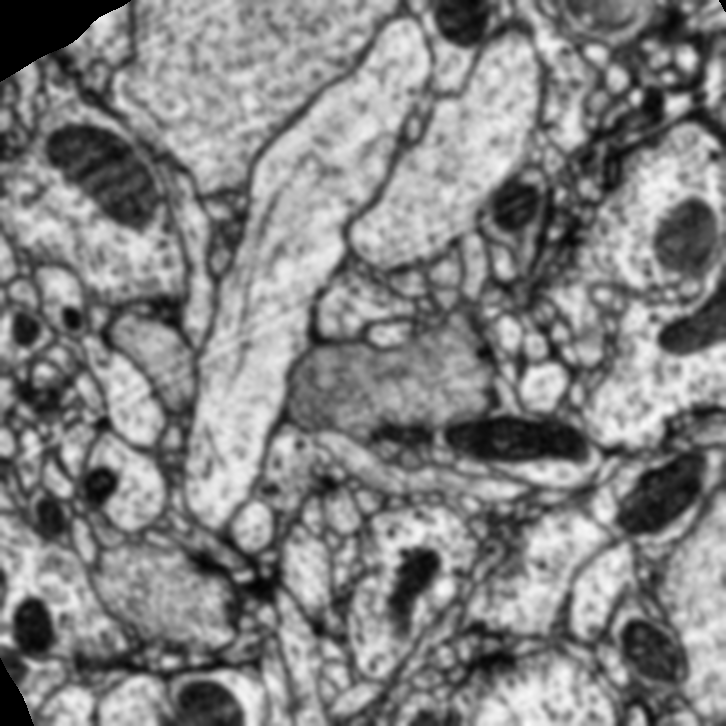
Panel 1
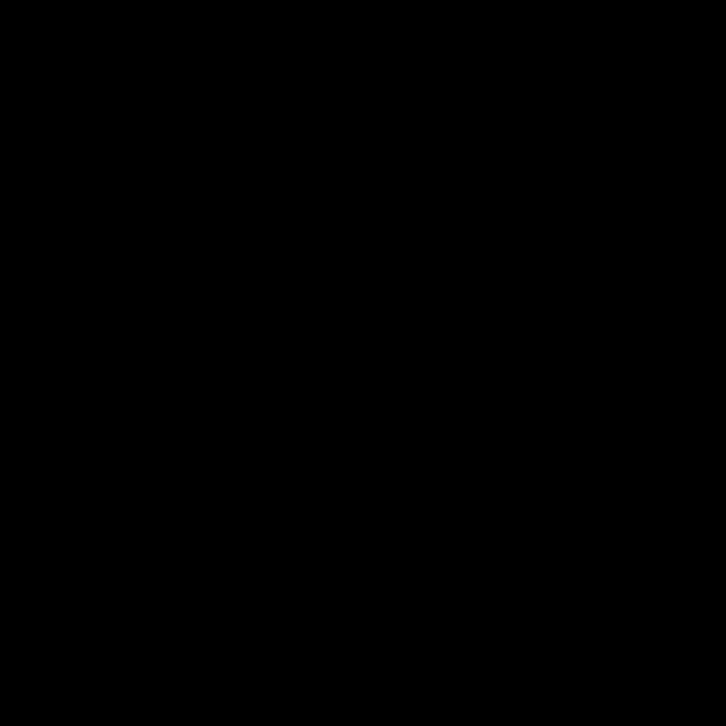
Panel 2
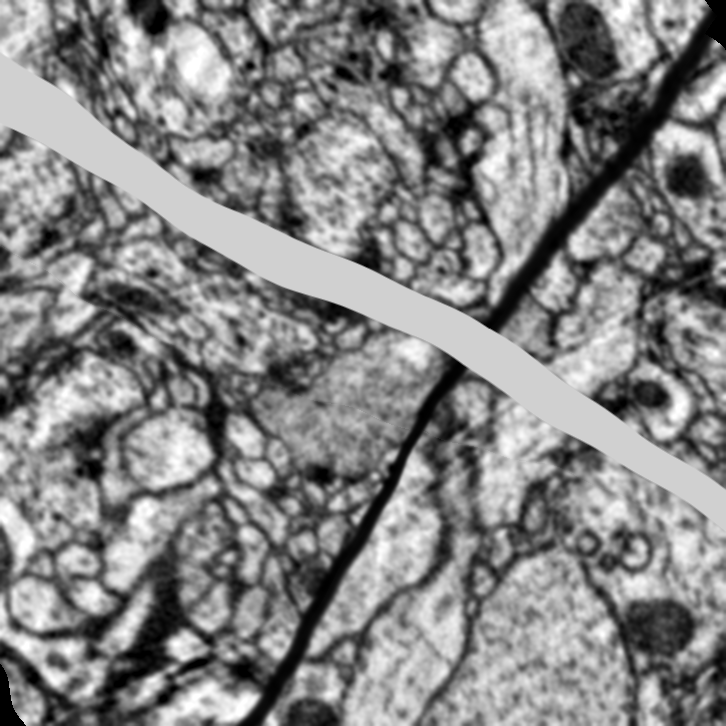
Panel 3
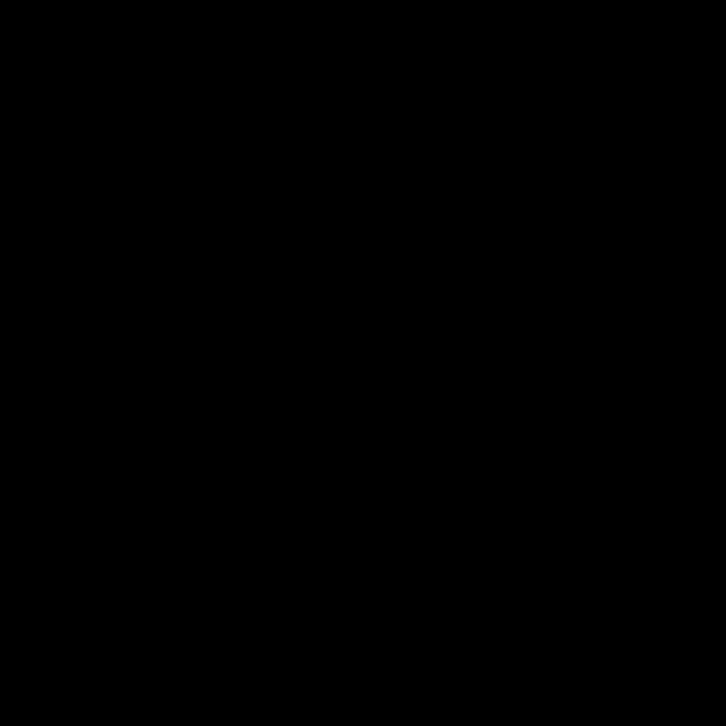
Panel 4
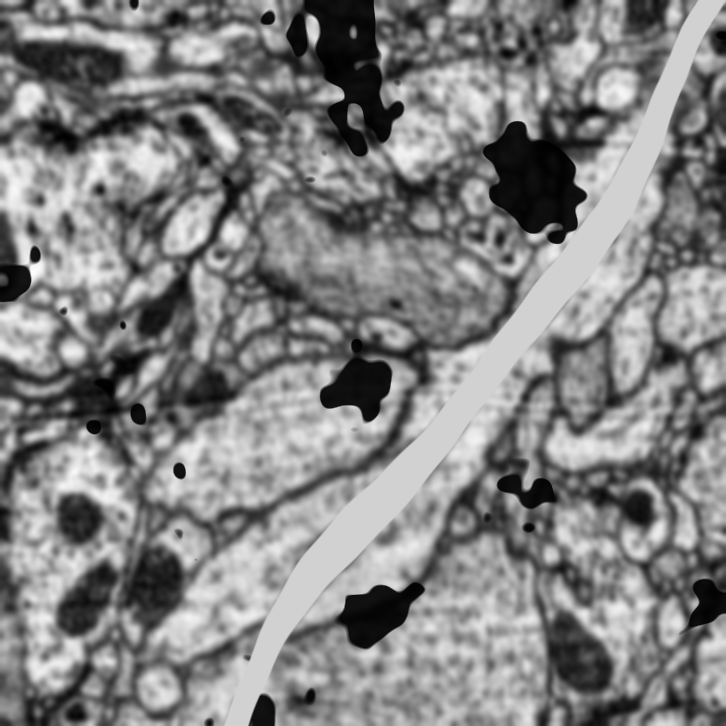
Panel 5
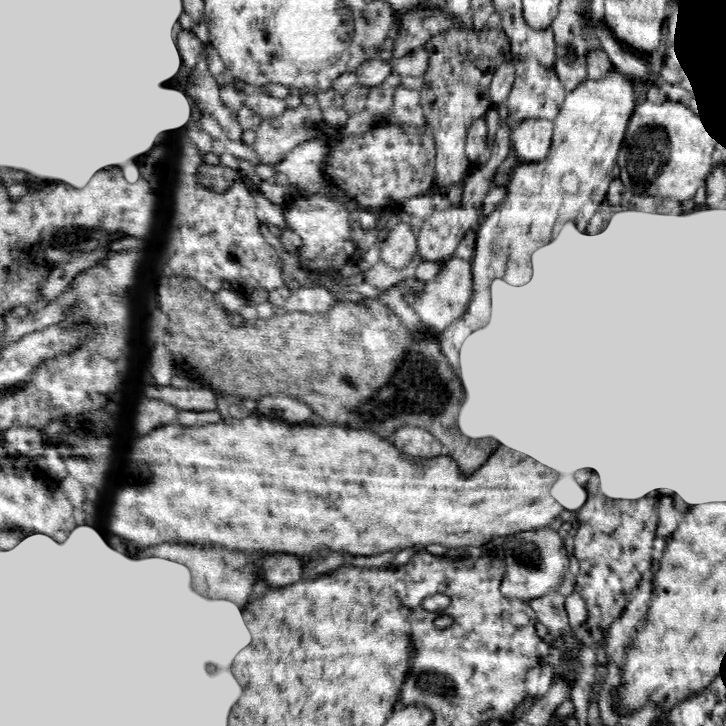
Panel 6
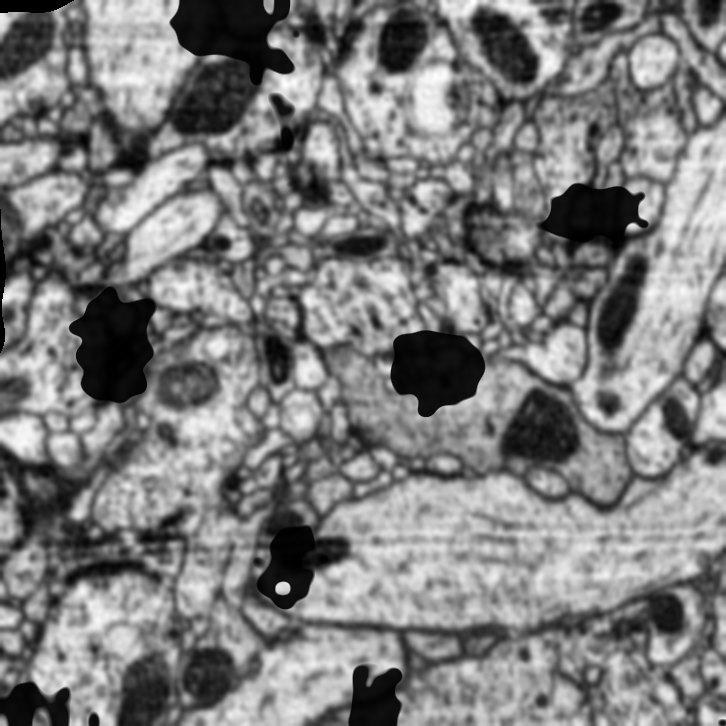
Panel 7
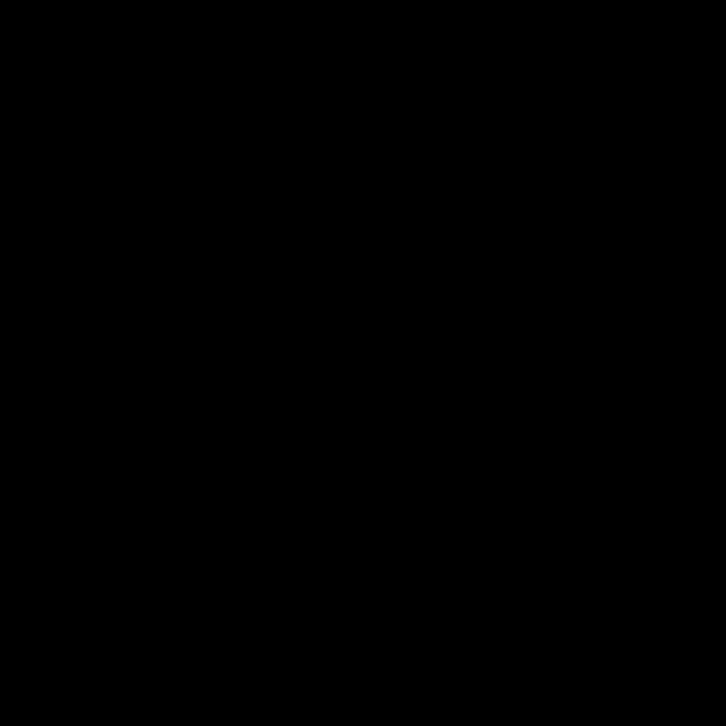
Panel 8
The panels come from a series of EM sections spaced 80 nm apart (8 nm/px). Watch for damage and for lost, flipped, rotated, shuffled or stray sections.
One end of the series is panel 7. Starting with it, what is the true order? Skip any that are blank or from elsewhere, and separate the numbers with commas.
7, 6, 3, 5, 1

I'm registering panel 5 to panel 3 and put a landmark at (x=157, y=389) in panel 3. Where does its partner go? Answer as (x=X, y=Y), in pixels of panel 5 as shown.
(x=194, y=170)

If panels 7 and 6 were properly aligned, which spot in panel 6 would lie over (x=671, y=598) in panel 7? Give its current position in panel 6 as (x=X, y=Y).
(x=534, y=540)

